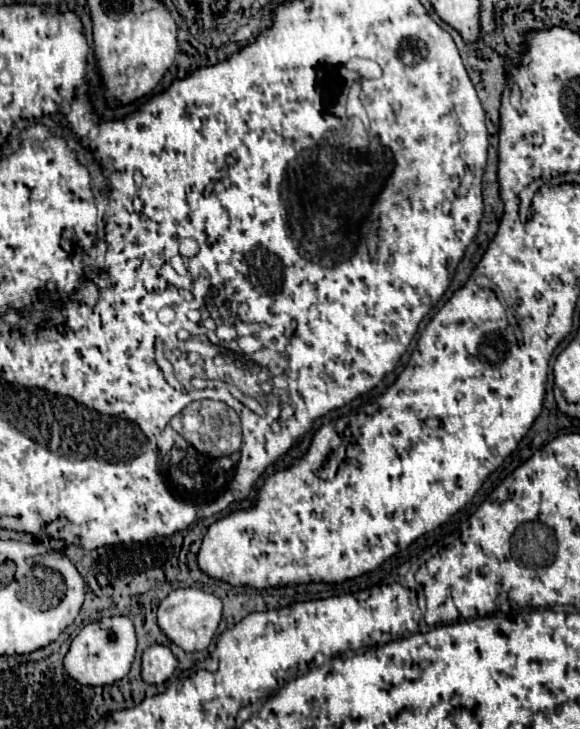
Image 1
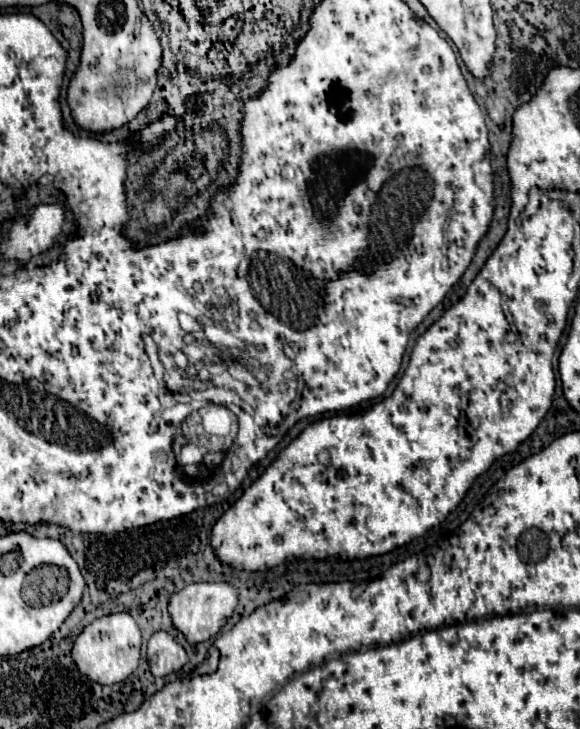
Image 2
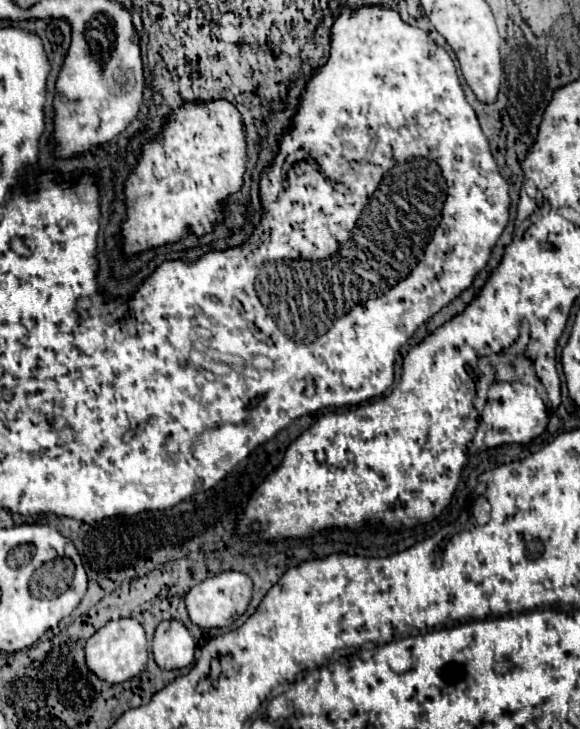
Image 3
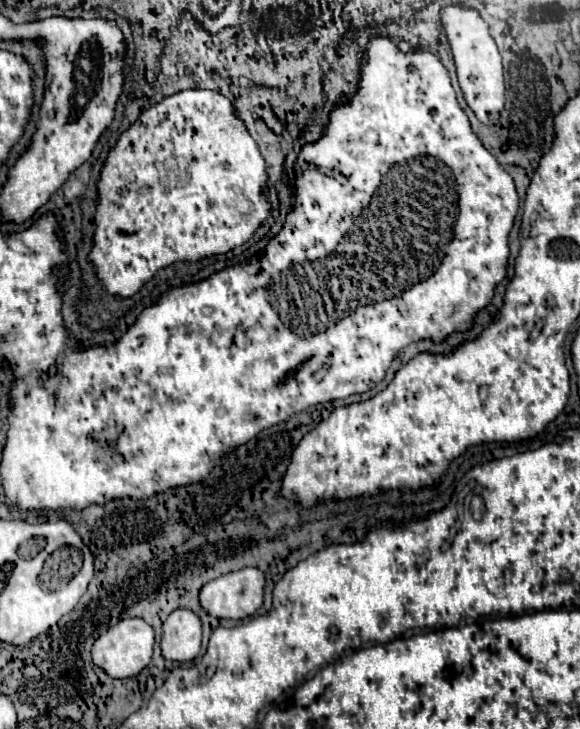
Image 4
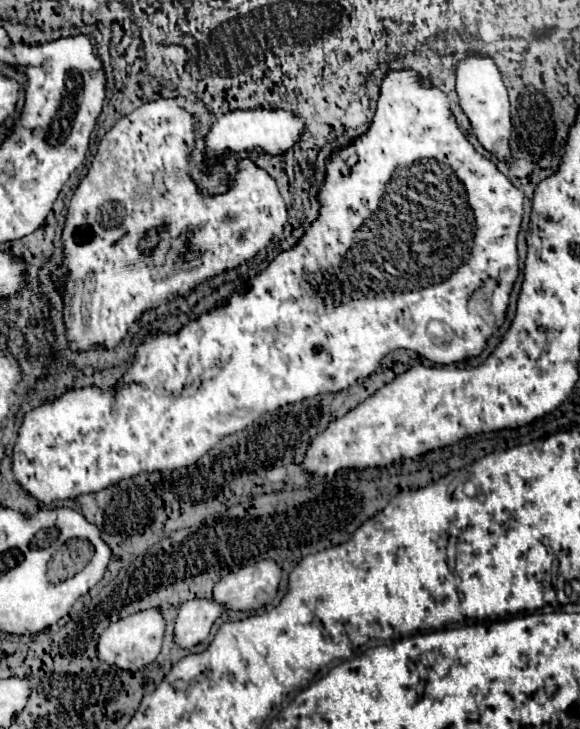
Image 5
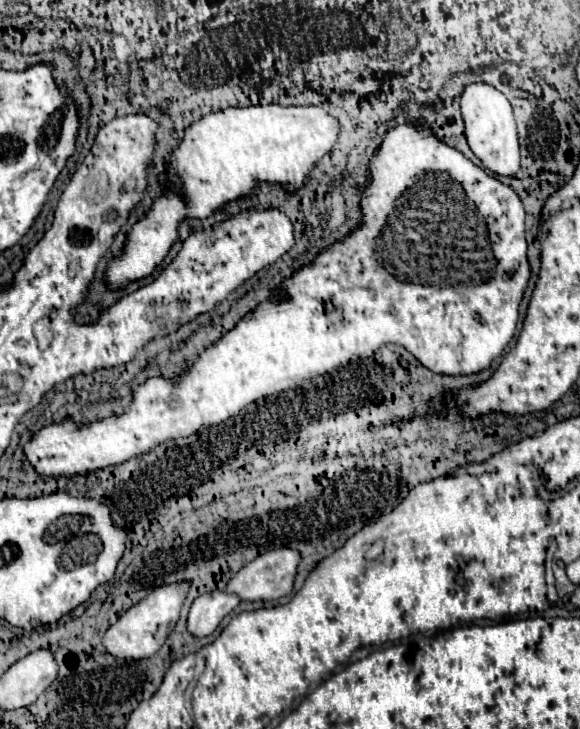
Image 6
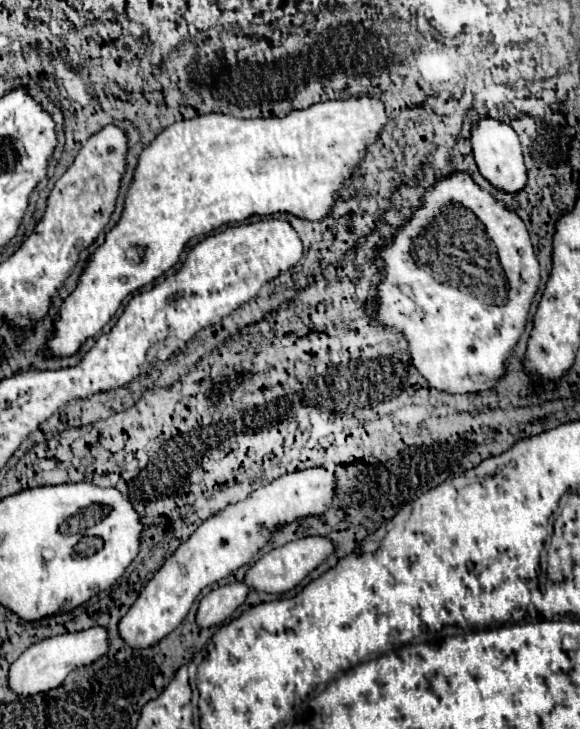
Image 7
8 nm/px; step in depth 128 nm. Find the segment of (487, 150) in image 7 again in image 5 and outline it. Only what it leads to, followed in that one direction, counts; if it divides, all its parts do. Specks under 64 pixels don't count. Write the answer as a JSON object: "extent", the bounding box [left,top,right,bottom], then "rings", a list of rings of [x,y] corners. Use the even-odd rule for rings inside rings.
{"extent":[456,54,512,160],"rings":[[[466,54],[456,64],[456,92],[462,110],[470,118],[472,130],[478,136],[480,144],[490,150],[498,160],[506,160],[510,156],[508,138],[512,130],[510,122],[510,102],[508,102],[508,90],[502,82],[502,74],[494,62],[492,56],[484,54]]]}

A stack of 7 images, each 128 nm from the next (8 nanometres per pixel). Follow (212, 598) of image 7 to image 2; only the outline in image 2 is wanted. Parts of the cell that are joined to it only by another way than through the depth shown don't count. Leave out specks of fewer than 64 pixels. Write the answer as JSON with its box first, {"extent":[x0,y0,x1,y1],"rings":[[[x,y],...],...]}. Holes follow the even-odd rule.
{"extent":[146,632,188,676],"rings":[[[166,632],[152,634],[152,638],[148,642],[146,658],[150,664],[152,676],[168,676],[168,674],[180,670],[188,662],[184,648]]]}

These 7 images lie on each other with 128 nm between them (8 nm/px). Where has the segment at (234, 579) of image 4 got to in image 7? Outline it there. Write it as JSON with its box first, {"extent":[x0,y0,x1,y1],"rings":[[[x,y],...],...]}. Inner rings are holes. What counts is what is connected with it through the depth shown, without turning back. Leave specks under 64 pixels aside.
{"extent":[242,536,334,594],"rings":[[[308,536],[302,540],[288,542],[280,548],[266,552],[252,568],[246,570],[242,582],[256,592],[268,592],[268,594],[288,592],[296,588],[320,562],[324,562],[332,554],[332,550],[334,550],[334,544],[328,538],[320,538],[320,536]]]}

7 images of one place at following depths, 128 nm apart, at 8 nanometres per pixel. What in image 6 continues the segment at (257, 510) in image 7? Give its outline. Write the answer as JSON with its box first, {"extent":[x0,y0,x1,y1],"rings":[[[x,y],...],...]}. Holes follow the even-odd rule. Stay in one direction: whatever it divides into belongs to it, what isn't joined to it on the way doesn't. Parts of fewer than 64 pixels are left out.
{"extent":[102,582,190,660],"rings":[[[190,582],[154,588],[142,602],[132,606],[126,614],[122,614],[118,618],[116,624],[112,624],[108,628],[108,632],[104,634],[104,640],[102,640],[106,652],[116,658],[122,658],[122,660],[142,660],[142,658],[154,656],[166,642],[172,628],[176,626],[180,608],[182,608],[182,600],[184,600],[184,594],[188,588],[190,588]]]}

